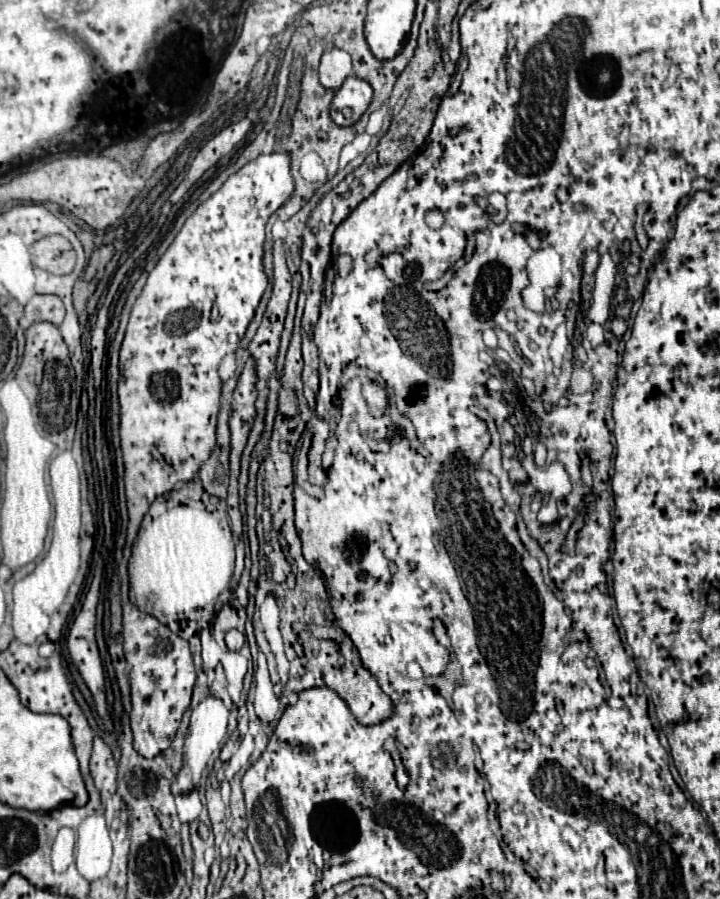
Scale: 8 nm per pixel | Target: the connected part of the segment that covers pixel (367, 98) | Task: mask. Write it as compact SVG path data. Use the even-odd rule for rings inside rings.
M348 76L342 88L334 94L330 116L338 126L352 126L360 120L360 116L368 110L372 102L374 90L372 86L358 78L358 76Z

